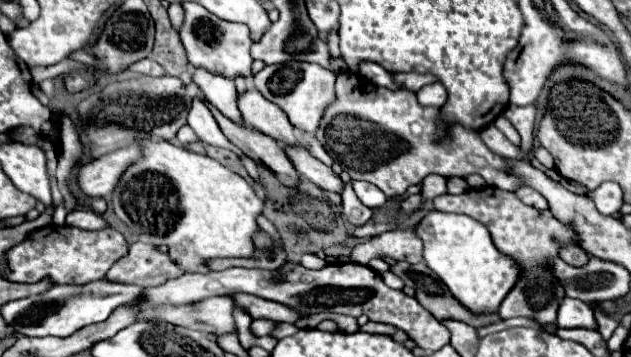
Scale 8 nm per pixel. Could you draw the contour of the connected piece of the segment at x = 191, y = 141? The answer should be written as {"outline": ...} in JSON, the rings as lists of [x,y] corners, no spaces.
{"outline":[[[186,124],[186,126],[182,126],[180,130],[178,130],[178,142],[182,144],[182,146],[194,146],[194,144],[202,144],[202,140],[196,136],[196,132]]]}

